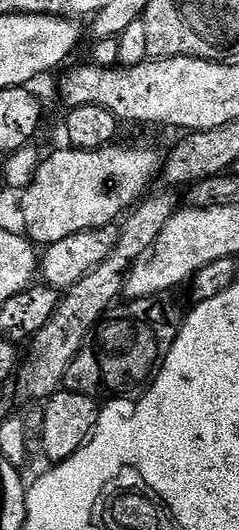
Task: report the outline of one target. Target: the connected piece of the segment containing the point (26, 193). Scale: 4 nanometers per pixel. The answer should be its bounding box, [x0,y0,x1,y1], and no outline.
[19,145,162,245]

